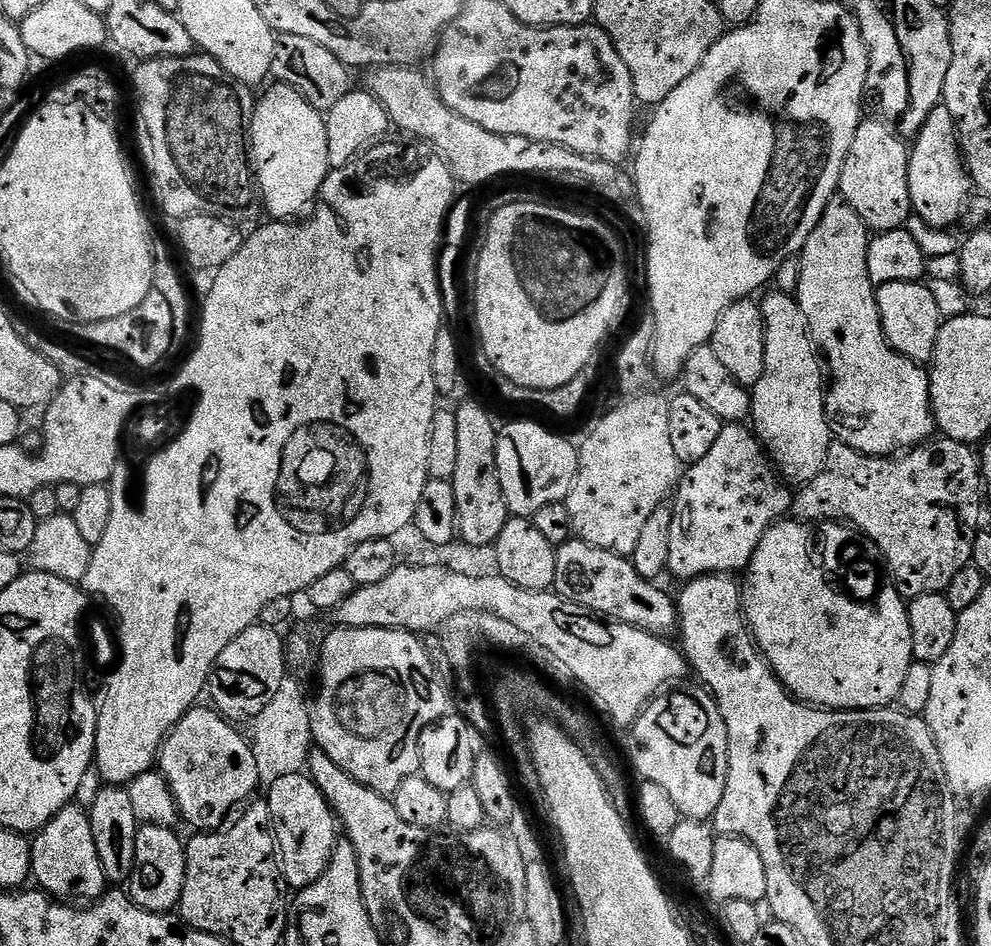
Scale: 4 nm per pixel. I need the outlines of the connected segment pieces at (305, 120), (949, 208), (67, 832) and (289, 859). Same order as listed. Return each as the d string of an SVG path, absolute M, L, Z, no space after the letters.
M276 82L264 97L254 104L250 125L250 163L254 169L254 180L258 185L258 196L264 199L273 221L284 222L301 215L300 211L311 205L320 195L322 182L330 171L326 150L326 126L324 116L290 86Z
M948 108L930 110L915 136L908 157L908 185L912 211L917 217L920 215L932 228L948 228L955 220L957 223L970 199L970 177L956 137L956 119Z
M73 802L58 810L31 841L31 879L37 880L43 891L60 902L91 902L100 899L106 891L98 846L94 846L94 830L87 811L78 805Z
M304 772L278 778L273 784L267 785L266 792L284 883L292 890L309 888L326 870L338 843L338 821L332 805L320 793L320 787L313 782L312 777Z

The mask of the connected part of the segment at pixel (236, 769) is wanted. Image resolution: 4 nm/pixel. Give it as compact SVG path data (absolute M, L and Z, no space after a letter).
M193 706L164 737L158 757L158 771L168 783L176 800L182 820L193 824L196 830L216 830L229 819L232 808L236 808L255 788L261 787L258 765L252 753L251 743L235 732L233 725L211 707Z

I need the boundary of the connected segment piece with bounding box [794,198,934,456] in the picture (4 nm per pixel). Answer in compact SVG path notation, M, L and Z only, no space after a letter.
M833 198L826 206L818 226L810 234L810 238L805 242L802 251L799 253L800 262L800 281L794 293L796 301L800 303L802 314L808 323L808 331L817 345L824 344L822 356L828 359L828 368L832 371L832 385L829 386L828 392L824 396L824 412L828 416L828 427L831 435L839 443L850 446L867 456L891 456L893 454L903 453L905 450L916 447L917 444L923 444L933 435L934 421L932 418L932 403L928 394L928 372L919 364L915 364L910 358L903 356L901 352L895 352L888 340L884 336L884 331L880 325L880 311L876 301L876 288L873 285L870 274L866 270L866 250L870 239L870 230L858 218L858 214L853 210L847 200L843 198Z

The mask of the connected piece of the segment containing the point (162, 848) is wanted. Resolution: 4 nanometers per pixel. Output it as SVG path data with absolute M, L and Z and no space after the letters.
M157 824L137 827L134 842L134 867L126 881L126 891L139 908L151 912L171 913L182 898L182 886L186 882L186 844L176 830Z

